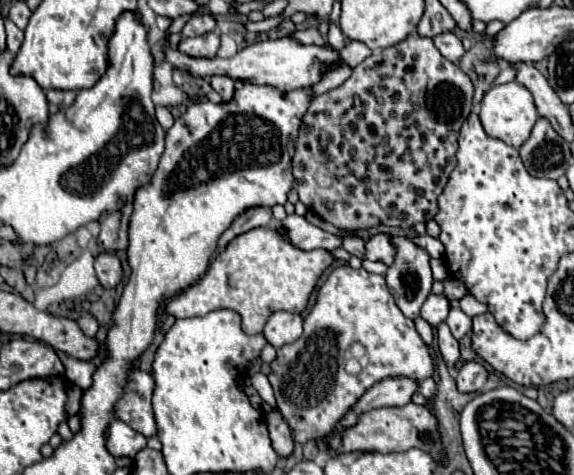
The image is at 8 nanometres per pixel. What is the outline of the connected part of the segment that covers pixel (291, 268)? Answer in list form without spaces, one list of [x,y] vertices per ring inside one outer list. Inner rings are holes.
[[[255,228],[237,236],[225,252],[217,254],[207,272],[189,288],[167,300],[165,312],[175,318],[203,316],[215,308],[229,308],[241,316],[245,334],[261,334],[275,308],[301,312],[319,276],[331,266],[333,256],[327,250],[299,250],[277,228]]]

